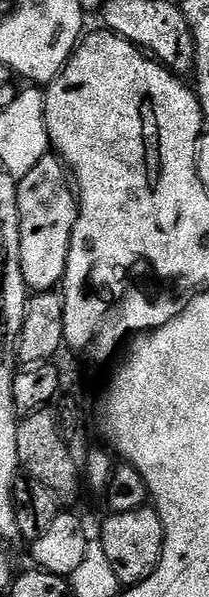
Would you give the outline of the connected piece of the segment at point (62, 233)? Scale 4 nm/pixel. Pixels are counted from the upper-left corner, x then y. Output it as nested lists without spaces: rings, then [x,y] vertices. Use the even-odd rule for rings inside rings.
[[[55,154],[44,155],[42,161],[38,161],[38,165],[28,167],[25,172],[24,176],[19,176],[16,184],[16,205],[20,227],[20,269],[28,291],[39,293],[61,286],[70,253],[72,230],[76,224],[78,195],[70,182],[70,175],[65,164]]]

